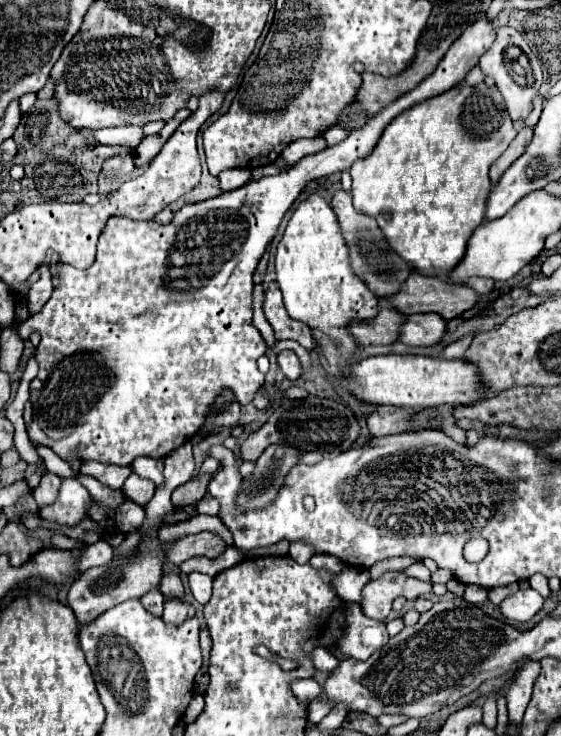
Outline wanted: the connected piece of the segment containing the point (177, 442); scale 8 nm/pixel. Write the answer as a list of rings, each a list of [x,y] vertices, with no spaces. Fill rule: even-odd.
[[[484,15],[464,29],[438,69],[416,89],[390,103],[342,143],[304,157],[280,175],[262,177],[240,189],[184,205],[174,213],[168,225],[110,217],[98,239],[96,261],[86,269],[60,265],[60,285],[54,289],[48,303],[18,329],[24,331],[24,335],[32,331],[40,331],[42,335],[36,349],[40,371],[30,383],[34,415],[28,425],[28,435],[32,445],[46,445],[64,461],[100,461],[124,467],[136,457],[164,459],[190,441],[194,433],[202,429],[212,403],[224,389],[232,389],[234,399],[242,407],[252,403],[254,393],[264,385],[264,375],[258,371],[256,359],[266,353],[266,341],[252,325],[252,275],[268,243],[276,235],[284,213],[298,199],[308,181],[350,169],[354,161],[366,157],[398,113],[464,81],[466,73],[494,43],[494,33],[494,23]],[[132,305],[148,305],[148,309],[132,317]]]

